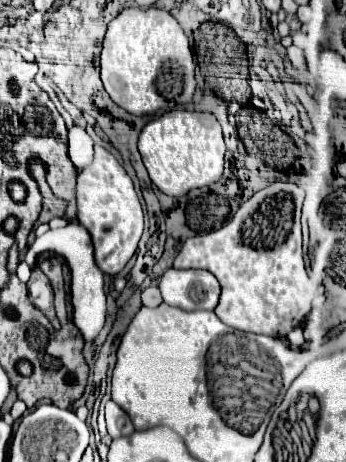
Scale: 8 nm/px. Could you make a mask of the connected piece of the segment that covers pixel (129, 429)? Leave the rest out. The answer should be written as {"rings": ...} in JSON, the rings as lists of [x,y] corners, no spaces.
{"rings":[[[112,400],[106,404],[106,426],[108,426],[108,434],[112,438],[130,436],[134,432],[134,426],[132,426],[128,414]]]}

